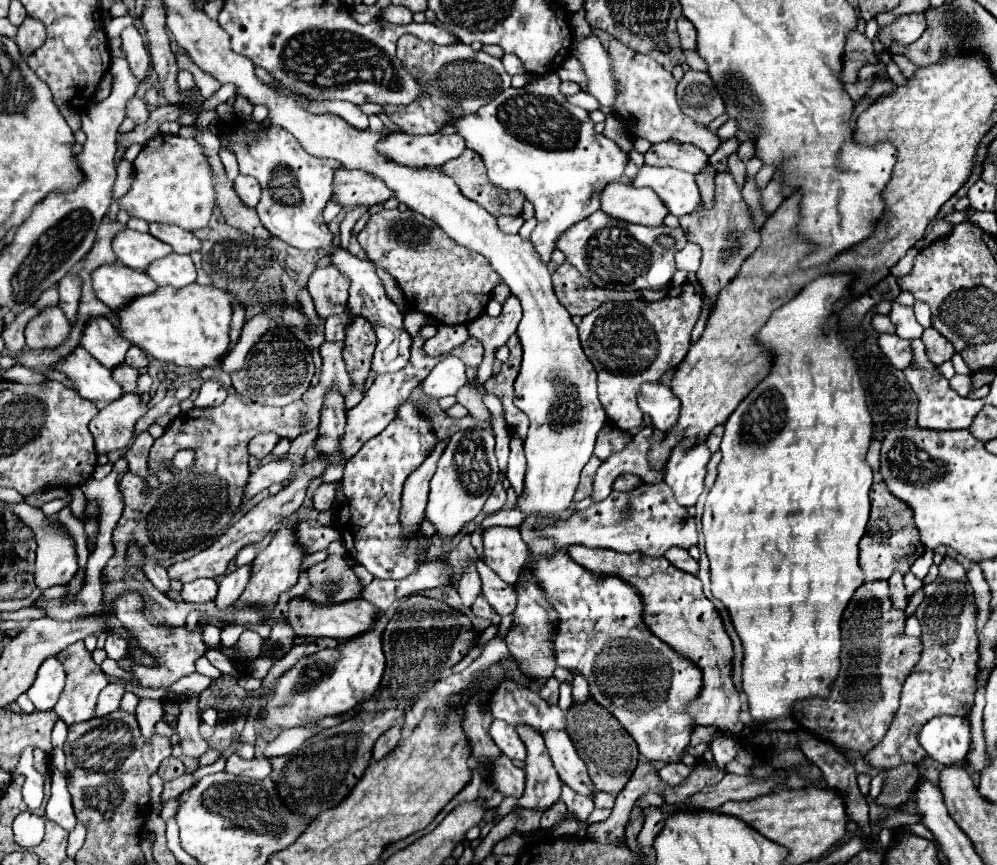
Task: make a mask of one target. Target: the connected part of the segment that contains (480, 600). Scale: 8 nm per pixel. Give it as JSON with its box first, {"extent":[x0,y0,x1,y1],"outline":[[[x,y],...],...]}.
{"extent":[471,595,495,617],"outline":[[[479,595],[479,597],[477,597],[477,601],[473,603],[471,611],[473,611],[473,615],[477,615],[477,617],[495,617],[493,607],[485,601],[485,597],[483,597],[483,595]]]}

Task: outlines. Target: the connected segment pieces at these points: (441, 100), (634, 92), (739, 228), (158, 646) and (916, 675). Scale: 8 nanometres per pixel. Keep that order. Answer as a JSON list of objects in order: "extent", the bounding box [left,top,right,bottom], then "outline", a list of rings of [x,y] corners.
[{"extent":[383,35,511,135],"outline":[[[403,35],[397,43],[397,57],[413,73],[421,85],[421,97],[413,105],[383,105],[385,115],[405,133],[431,135],[439,133],[453,117],[465,117],[487,105],[501,91],[511,87],[511,77],[503,69],[501,59],[495,59],[483,51],[473,51],[469,45],[457,41],[453,45],[435,45],[417,39],[415,35]]]},{"extent":[593,31,721,155],"outline":[[[593,31],[593,35],[599,37],[601,45],[605,47],[605,51],[611,57],[611,65],[613,65],[613,73],[615,73],[615,85],[617,85],[617,97],[615,97],[613,113],[617,113],[619,117],[623,117],[627,121],[633,137],[643,137],[651,143],[661,143],[661,141],[691,143],[691,145],[699,147],[705,155],[713,155],[719,149],[719,145],[721,145],[719,135],[709,131],[707,125],[699,125],[697,121],[689,119],[679,109],[677,97],[675,97],[677,81],[673,79],[673,75],[667,69],[663,69],[649,55],[635,53],[633,49],[629,49],[621,41],[613,39],[605,31]]]},{"extent":[681,173,759,301],"outline":[[[719,173],[715,177],[715,205],[713,209],[705,209],[699,205],[699,209],[691,215],[683,215],[681,227],[685,229],[687,241],[697,243],[703,249],[701,267],[697,271],[697,279],[701,283],[701,289],[705,295],[709,295],[713,301],[717,299],[717,293],[735,277],[737,269],[743,265],[743,261],[757,249],[759,245],[759,229],[753,227],[749,209],[741,197],[741,189],[733,181],[729,173]]]},{"extent":[113,593,209,689],"outline":[[[125,593],[125,597],[117,597],[117,601],[113,603],[115,607],[115,615],[119,615],[125,623],[127,629],[131,629],[137,637],[137,641],[141,643],[141,647],[149,653],[155,655],[155,659],[159,661],[159,667],[145,667],[141,663],[137,663],[137,659],[133,655],[129,655],[131,663],[133,663],[133,675],[137,677],[137,681],[141,683],[141,687],[151,687],[151,689],[159,689],[159,687],[171,687],[175,681],[179,681],[185,675],[191,675],[195,671],[195,661],[199,657],[205,655],[205,649],[209,649],[203,641],[203,627],[197,625],[193,631],[189,631],[187,627],[181,629],[165,629],[165,625],[161,625],[161,621],[149,621],[143,615],[143,601],[141,601],[141,593]]]},{"extent":[863,557,977,771],"outline":[[[945,557],[939,565],[939,575],[933,583],[923,587],[923,601],[915,611],[915,617],[923,629],[923,653],[919,663],[913,667],[903,683],[901,707],[885,735],[885,739],[871,749],[863,759],[879,771],[893,769],[901,763],[919,763],[925,757],[917,741],[921,725],[935,715],[961,715],[967,717],[975,697],[975,675],[977,675],[977,605],[973,587],[967,581],[967,571],[961,563]]]}]

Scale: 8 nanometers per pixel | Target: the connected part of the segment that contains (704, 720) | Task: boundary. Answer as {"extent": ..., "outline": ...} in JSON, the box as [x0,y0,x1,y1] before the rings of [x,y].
{"extent":[569,547,753,739],"outline":[[[569,547],[569,555],[573,561],[577,561],[581,567],[593,571],[593,575],[597,577],[621,577],[623,581],[629,581],[637,593],[643,599],[643,621],[645,625],[649,625],[649,631],[653,635],[657,635],[661,641],[667,641],[671,649],[675,649],[677,653],[681,653],[681,657],[685,659],[693,659],[693,663],[701,669],[703,673],[703,687],[701,693],[697,695],[697,699],[693,699],[687,705],[687,713],[693,717],[695,725],[705,725],[705,727],[717,727],[723,733],[733,733],[733,737],[737,739],[745,739],[749,735],[753,735],[753,729],[743,725],[739,721],[739,711],[741,711],[741,701],[739,701],[739,691],[735,689],[733,681],[731,681],[731,661],[733,661],[733,643],[731,637],[727,635],[721,615],[715,609],[715,605],[703,595],[703,585],[695,575],[689,575],[685,571],[679,571],[677,567],[673,567],[665,557],[659,559],[651,559],[645,557],[641,553],[617,553],[611,549],[589,549],[589,547]]]}

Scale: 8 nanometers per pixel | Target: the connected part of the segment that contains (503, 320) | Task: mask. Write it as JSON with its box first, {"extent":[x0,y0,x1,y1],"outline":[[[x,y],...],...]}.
{"extent":[467,295,521,387],"outline":[[[511,295],[503,303],[503,311],[499,317],[481,315],[469,323],[469,327],[467,327],[469,335],[479,339],[485,347],[485,359],[483,359],[481,367],[477,369],[477,379],[467,383],[469,387],[483,387],[485,381],[493,375],[493,361],[495,361],[493,351],[507,343],[511,333],[515,333],[519,321],[521,321],[521,303],[517,301],[517,297]]]}

